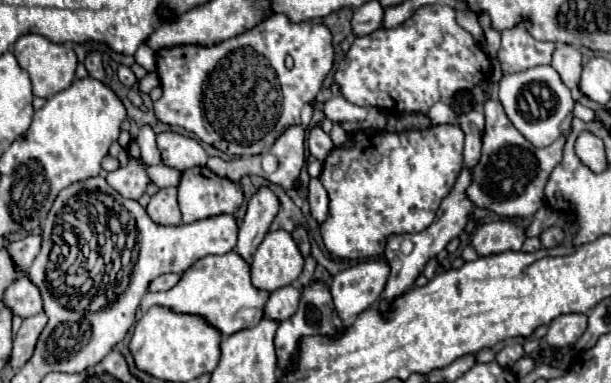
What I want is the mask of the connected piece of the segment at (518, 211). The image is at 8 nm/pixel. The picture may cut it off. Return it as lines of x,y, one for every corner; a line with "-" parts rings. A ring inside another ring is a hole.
498,98
484,102
486,130
482,144
482,158
472,170
472,184
468,188
468,198
474,206
488,208
504,218
528,218
534,216
540,206
544,206
544,186
550,172
560,162
566,134
546,148
532,146
508,120

